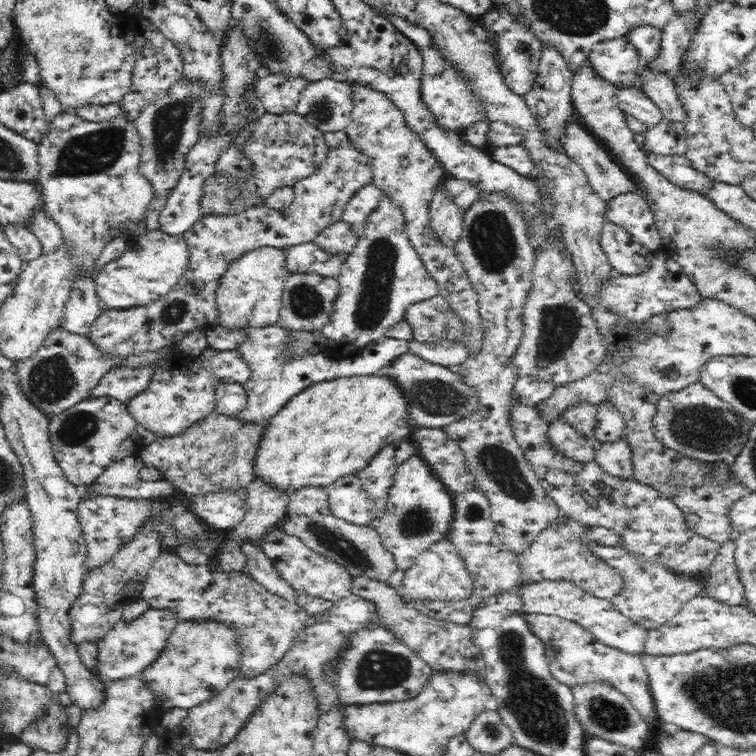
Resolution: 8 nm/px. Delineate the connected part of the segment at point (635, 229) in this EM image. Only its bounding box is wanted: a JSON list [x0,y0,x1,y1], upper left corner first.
[605,188,661,252]

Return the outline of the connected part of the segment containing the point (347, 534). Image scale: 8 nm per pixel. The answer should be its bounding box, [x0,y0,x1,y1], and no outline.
[280,510,397,582]

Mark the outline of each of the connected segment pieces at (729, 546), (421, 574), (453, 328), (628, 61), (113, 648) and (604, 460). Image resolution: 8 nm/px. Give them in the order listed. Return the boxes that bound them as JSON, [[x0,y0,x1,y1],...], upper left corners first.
[[706,540,745,605],[399,536,473,601],[403,294,462,342],[587,39,640,85],[92,608,177,684],[595,436,634,479]]

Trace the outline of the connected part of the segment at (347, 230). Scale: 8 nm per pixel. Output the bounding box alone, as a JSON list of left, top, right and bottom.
[313,219,359,259]

